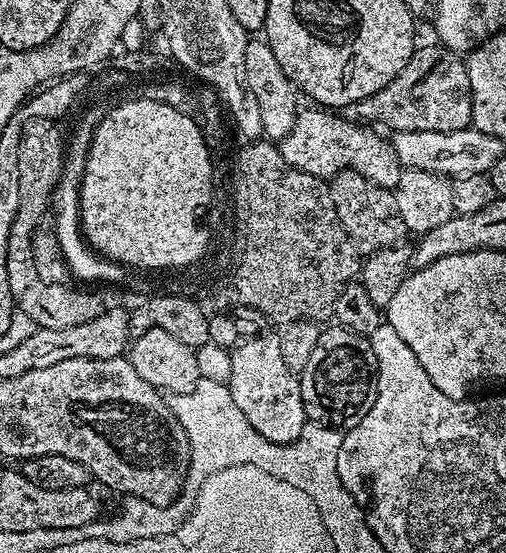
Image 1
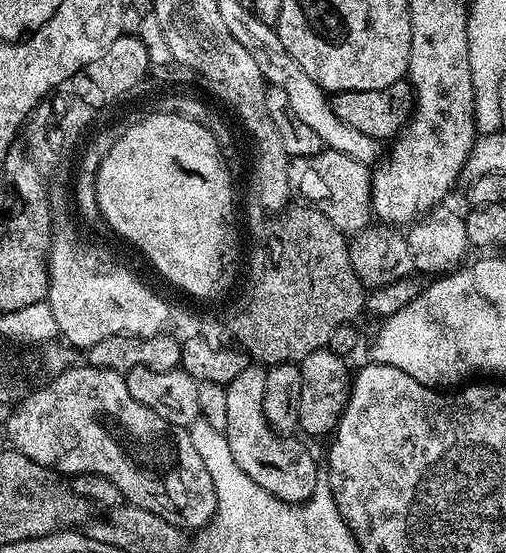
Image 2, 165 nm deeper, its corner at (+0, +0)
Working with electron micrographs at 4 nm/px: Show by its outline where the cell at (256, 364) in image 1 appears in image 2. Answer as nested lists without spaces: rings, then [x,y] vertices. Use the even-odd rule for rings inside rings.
[[[249,366],[238,374],[238,378],[231,380],[226,386],[226,426],[224,427],[224,436],[228,439],[230,454],[234,454],[234,462],[262,486],[274,498],[284,500],[288,504],[301,505],[316,492],[318,477],[316,477],[316,460],[312,457],[312,452],[303,444],[303,439],[295,440],[295,435],[280,435],[268,424],[266,414],[263,413],[263,395],[266,385],[266,371],[260,366]]]

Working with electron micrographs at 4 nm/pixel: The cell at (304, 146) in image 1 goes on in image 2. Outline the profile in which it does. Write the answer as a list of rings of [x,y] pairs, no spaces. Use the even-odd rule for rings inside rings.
[[[322,150],[318,154],[291,157],[288,177],[295,195],[316,207],[339,232],[355,234],[369,227],[372,212],[372,174],[369,165],[341,152]]]

